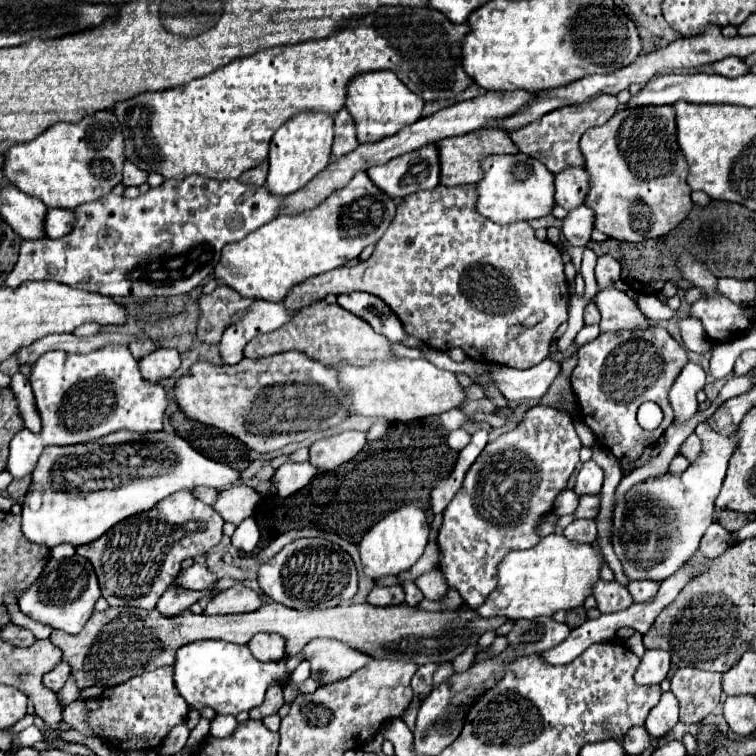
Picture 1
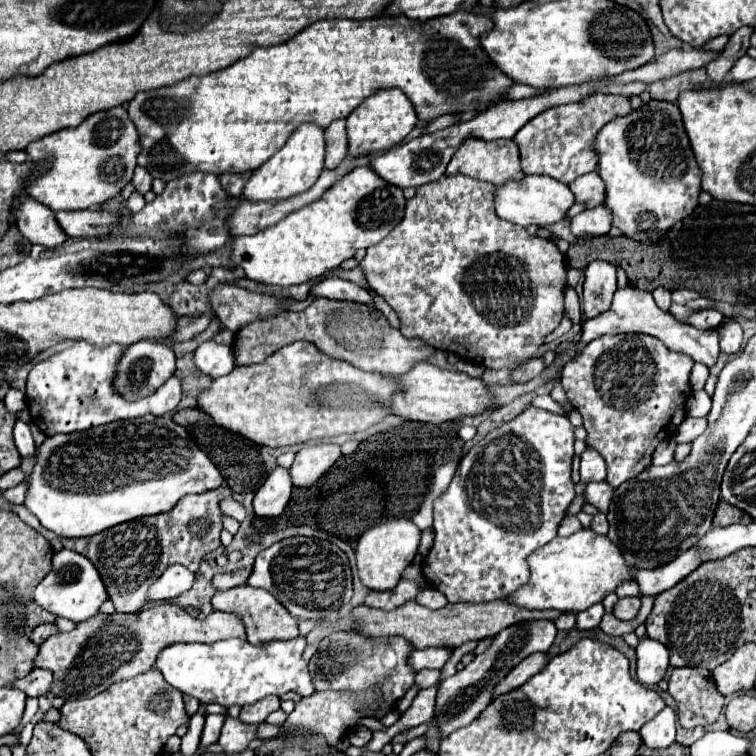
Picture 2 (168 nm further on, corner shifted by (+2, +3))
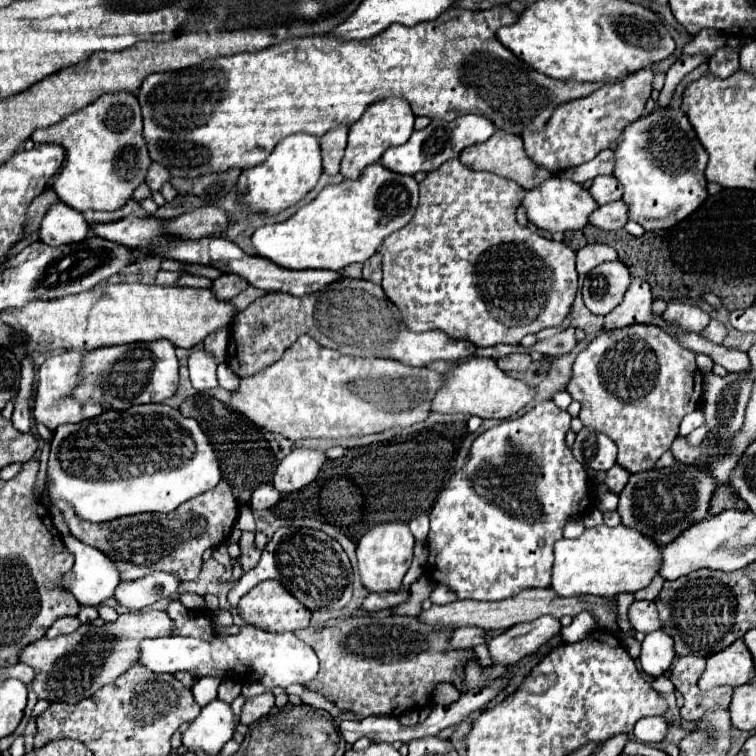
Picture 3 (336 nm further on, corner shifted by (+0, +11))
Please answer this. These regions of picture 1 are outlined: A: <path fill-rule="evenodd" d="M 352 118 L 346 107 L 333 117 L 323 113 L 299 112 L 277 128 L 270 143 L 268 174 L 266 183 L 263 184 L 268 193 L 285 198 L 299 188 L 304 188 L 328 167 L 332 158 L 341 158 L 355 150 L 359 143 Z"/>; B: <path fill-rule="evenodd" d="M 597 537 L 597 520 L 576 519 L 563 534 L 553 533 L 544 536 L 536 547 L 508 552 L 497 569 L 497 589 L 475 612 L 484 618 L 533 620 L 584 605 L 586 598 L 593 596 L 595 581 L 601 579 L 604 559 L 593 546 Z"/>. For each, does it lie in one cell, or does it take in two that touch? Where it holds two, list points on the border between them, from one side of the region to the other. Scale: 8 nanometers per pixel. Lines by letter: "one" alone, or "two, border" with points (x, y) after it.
A: two, border (333, 117), (333, 138), (330, 148), (330, 155), (332, 157)
B: two, border (562, 534), (574, 541), (592, 544)

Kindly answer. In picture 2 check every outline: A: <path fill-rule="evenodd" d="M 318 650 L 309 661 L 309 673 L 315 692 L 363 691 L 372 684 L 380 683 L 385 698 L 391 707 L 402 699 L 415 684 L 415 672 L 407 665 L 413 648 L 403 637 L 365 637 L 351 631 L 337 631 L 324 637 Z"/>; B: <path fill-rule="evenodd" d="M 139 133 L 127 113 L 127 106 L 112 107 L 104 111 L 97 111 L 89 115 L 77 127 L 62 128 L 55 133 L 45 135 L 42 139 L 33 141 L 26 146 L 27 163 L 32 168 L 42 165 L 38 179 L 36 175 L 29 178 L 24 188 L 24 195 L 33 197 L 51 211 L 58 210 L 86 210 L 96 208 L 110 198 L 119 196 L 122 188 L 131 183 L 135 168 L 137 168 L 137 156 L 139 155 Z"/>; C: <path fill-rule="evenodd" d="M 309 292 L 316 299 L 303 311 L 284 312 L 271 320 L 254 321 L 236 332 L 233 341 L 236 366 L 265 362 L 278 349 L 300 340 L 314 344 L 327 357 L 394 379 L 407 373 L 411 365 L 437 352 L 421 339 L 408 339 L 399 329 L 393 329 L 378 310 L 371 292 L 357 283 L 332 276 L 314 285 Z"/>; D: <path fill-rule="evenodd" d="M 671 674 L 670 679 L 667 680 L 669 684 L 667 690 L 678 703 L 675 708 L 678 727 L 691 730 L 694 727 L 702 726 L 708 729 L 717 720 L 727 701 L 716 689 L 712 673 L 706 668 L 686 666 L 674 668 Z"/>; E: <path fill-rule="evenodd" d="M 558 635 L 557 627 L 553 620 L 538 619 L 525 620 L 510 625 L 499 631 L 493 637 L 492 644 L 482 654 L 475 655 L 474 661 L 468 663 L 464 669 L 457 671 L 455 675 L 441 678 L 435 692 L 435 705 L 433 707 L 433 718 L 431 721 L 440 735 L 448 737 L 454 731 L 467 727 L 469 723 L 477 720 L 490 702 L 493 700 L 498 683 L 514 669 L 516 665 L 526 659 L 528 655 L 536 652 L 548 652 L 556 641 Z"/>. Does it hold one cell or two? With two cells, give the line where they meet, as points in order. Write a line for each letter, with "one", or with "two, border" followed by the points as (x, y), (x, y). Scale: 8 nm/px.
A: one
B: one
C: two, border (316, 297), (324, 296), (326, 298), (360, 302), (377, 310)
D: one
E: one

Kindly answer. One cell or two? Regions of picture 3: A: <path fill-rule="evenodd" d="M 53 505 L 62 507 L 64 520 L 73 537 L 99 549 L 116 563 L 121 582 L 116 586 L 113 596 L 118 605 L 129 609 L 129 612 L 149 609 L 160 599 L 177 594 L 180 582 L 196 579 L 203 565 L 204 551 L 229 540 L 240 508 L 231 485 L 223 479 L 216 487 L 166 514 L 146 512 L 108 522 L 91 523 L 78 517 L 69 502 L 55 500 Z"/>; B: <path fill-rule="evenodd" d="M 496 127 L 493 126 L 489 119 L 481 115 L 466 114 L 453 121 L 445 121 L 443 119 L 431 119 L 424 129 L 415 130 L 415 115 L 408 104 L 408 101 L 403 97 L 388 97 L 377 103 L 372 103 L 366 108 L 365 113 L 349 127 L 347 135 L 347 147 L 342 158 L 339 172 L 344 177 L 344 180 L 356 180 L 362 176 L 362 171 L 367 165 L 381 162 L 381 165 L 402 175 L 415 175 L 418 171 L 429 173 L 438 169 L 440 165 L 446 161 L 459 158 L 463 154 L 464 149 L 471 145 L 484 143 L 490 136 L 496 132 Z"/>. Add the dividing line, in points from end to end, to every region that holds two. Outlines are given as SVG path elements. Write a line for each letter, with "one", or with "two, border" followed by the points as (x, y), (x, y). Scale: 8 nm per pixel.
A: two, border (121, 581), (139, 578), (156, 570), (173, 573), (181, 581)
B: two, border (415, 130), (403, 143), (390, 146), (381, 155), (380, 161)

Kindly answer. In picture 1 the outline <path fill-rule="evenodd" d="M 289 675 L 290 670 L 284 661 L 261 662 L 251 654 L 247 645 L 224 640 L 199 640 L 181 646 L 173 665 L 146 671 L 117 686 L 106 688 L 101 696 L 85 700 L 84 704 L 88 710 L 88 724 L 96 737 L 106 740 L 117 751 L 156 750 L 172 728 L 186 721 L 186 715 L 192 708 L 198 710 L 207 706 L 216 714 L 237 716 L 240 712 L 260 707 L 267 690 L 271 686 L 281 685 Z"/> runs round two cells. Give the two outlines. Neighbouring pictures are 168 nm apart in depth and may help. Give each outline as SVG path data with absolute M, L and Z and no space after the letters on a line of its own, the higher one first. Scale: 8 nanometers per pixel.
M199 640L181 646L172 665L174 684L189 708L206 706L216 714L237 716L240 712L260 707L271 686L281 685L290 675L284 661L261 662L254 657L247 645L224 640Z
M172 665L146 671L106 688L101 696L85 700L84 704L88 710L88 724L96 737L106 740L120 752L156 750L172 728L186 721L186 715L191 710L176 689Z

